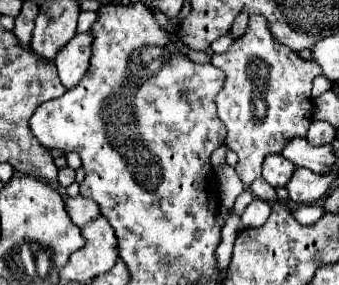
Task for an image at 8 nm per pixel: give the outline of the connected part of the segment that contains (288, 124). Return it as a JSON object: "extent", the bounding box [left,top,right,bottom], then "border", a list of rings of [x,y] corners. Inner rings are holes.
{"extent":[211,17,321,185],"border":[[[251,17],[247,33],[233,41],[225,53],[211,55],[211,65],[225,73],[223,89],[215,101],[217,115],[227,127],[223,143],[239,157],[239,163],[235,165],[237,175],[245,185],[251,185],[261,177],[261,163],[267,155],[281,153],[295,137],[305,137],[313,121],[311,81],[321,75],[321,67],[315,61],[301,59],[289,47],[279,45],[271,37],[265,17]],[[259,87],[263,87],[261,99]]]}

